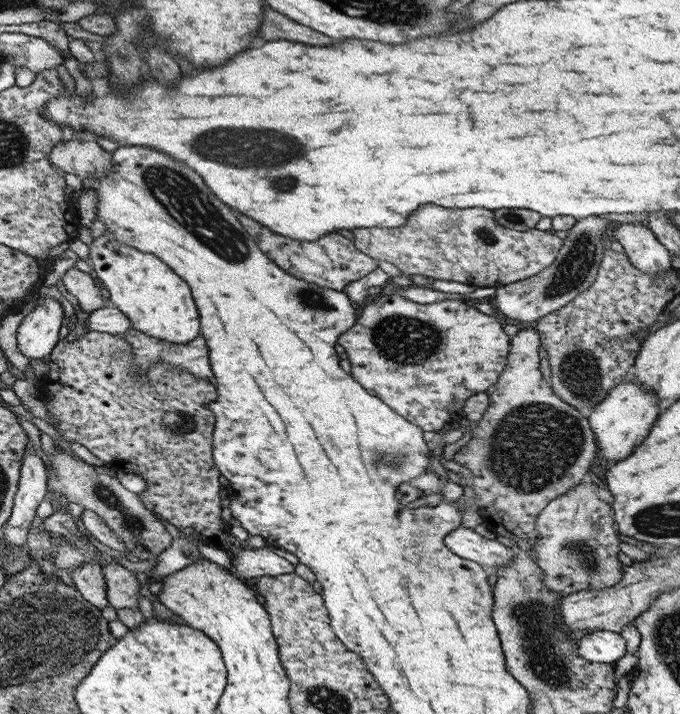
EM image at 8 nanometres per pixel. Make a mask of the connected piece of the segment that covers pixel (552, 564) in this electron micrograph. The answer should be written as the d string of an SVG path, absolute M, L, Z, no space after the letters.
M580 481L540 511L532 549L542 570L542 586L565 597L580 590L604 590L622 580L619 534L610 510L610 504L598 496L598 485Z

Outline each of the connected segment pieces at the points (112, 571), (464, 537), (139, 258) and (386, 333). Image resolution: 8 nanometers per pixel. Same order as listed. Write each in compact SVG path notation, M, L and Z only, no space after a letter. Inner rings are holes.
M118 562L102 566L106 577L106 599L116 609L137 608L140 583L136 575Z
M462 524L446 534L444 544L454 554L477 562L490 572L502 565L508 565L514 557L512 548L498 542L496 538L485 538Z
M107 231L90 244L90 258L96 277L132 328L174 344L188 344L201 334L199 313L188 284L162 260L119 244L116 236Z
M383 293L377 296L376 300L362 310L362 314L360 314L360 318L356 320L354 327L338 336L337 343L345 348L345 356L349 359L352 366L350 376L364 389L374 391L382 402L390 405L390 408L394 409L398 415L406 417L406 420L416 424L416 426L420 427L423 431L437 432L446 423L458 422L465 416L463 408L466 400L468 400L470 396L474 396L480 392L488 393L497 384L508 362L510 337L504 332L503 326L501 326L501 320L498 317L488 316L488 314L479 312L473 306L474 301L464 299L442 300L442 302L434 303L435 304L421 304L420 302L414 302L402 296Z

